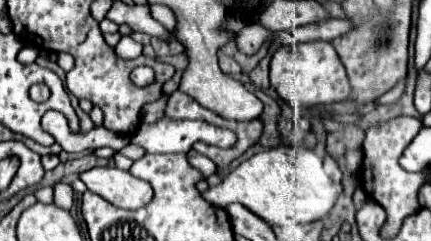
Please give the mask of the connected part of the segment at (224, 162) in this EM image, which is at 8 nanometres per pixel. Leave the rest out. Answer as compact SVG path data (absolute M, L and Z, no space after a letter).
M202 142L194 144L194 150L208 156L216 166L228 166L234 158L238 158L240 154L234 148L218 148L218 146L208 146Z

